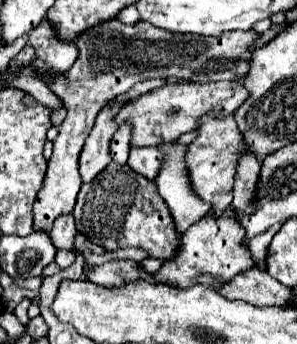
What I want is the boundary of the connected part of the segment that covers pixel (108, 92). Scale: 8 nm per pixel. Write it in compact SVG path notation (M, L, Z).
M113 18L111 22L101 22L75 38L79 48L79 58L71 66L67 76L55 76L49 82L49 88L63 100L67 106L67 118L63 120L57 138L53 140L53 156L43 180L41 190L35 196L33 204L33 230L51 232L51 224L61 214L71 214L75 206L77 192L81 188L79 178L79 150L97 112L111 102L115 96L127 92L133 84L151 80L151 78L169 78L177 76L191 82L215 82L215 80L239 80L249 74L251 54L259 32L255 30L235 30L223 34L223 38L201 38L197 34L171 34L169 30L151 26L149 22L139 20L129 26Z

